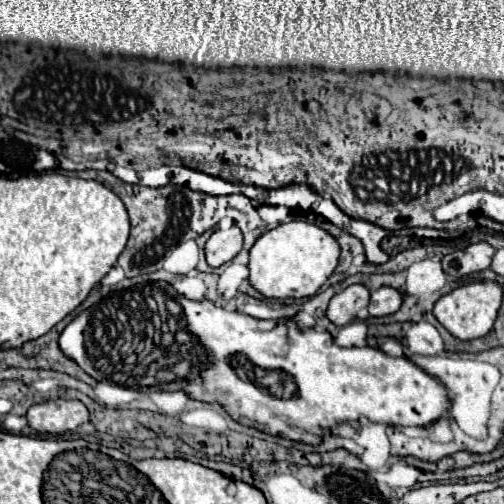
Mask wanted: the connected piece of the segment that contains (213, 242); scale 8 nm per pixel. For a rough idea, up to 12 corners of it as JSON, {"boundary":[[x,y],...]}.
{"boundary":[[216,230],[206,242],[212,268],[228,264],[242,250],[242,232]]}

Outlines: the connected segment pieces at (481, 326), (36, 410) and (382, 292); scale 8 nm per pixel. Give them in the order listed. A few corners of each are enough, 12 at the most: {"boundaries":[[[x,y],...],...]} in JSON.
{"boundaries":[[[472,282],[444,294],[434,316],[454,338],[492,330],[503,289]],[[50,400],[26,414],[38,434],[64,434],[88,422],[80,400]],[[384,286],[370,294],[370,316],[388,316],[402,306],[402,294]]]}

